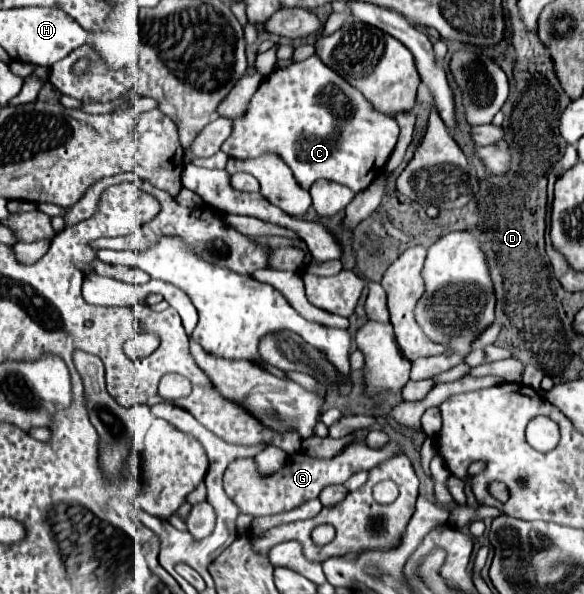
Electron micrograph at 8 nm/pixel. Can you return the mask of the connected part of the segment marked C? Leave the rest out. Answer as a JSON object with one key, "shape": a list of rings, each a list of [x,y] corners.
{"shape":[[[312,55],[266,75],[250,99],[248,111],[232,119],[232,133],[222,143],[222,151],[234,159],[276,153],[292,169],[302,189],[310,189],[316,179],[328,179],[358,193],[380,175],[396,141],[396,121],[374,111],[360,91],[354,91],[354,87]]]}

